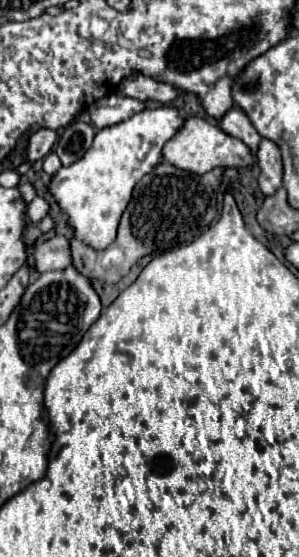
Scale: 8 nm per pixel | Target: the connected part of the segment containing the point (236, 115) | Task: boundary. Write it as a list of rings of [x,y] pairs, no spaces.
[[[232,106],[220,120],[218,120],[218,126],[226,132],[226,134],[230,134],[230,136],[234,136],[234,138],[240,138],[250,150],[252,150],[252,154],[256,152],[256,148],[258,148],[258,144],[260,144],[260,140],[262,140],[262,136],[256,132],[256,128],[250,124],[250,118],[246,116],[246,112],[242,112],[242,108],[238,108],[238,106]]]

